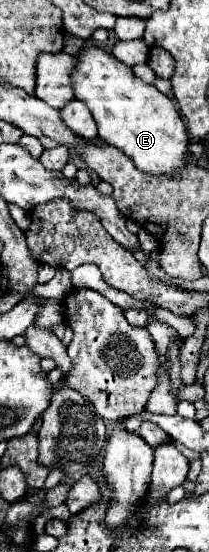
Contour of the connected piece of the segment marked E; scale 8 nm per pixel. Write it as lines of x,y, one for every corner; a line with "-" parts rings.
87,47
79,53
77,69
73,71
75,95
83,101
99,127
99,137
127,153
135,167
149,175
177,177
189,165
189,135
173,101
153,85
137,79
125,63
97,47

